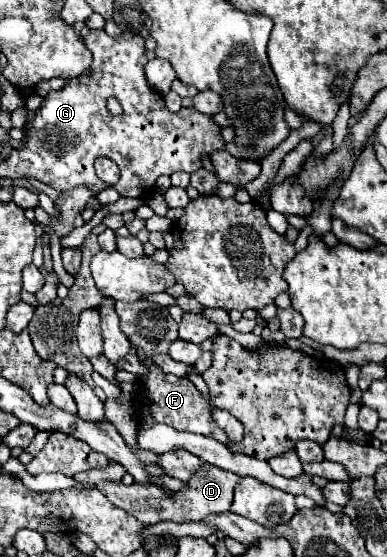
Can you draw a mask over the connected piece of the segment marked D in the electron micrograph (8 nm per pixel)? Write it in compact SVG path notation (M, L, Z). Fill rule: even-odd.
M202 465L198 469L198 475L194 475L194 479L188 481L188 489L176 491L176 493L164 493L154 485L138 485L138 483L126 487L118 481L114 481L114 483L102 481L102 483L98 483L98 489L110 499L110 503L128 511L144 525L154 525L160 521L176 521L176 523L202 521L210 513L228 511L238 481L240 481L240 477L230 471L222 471L220 467L214 467L214 465Z

